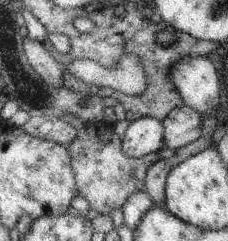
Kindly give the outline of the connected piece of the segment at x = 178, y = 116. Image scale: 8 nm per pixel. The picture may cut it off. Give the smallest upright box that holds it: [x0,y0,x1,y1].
[162,104,202,150]

